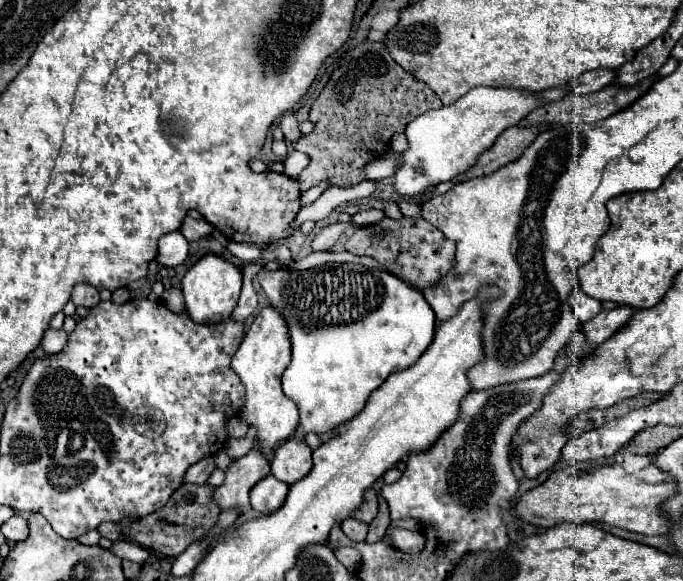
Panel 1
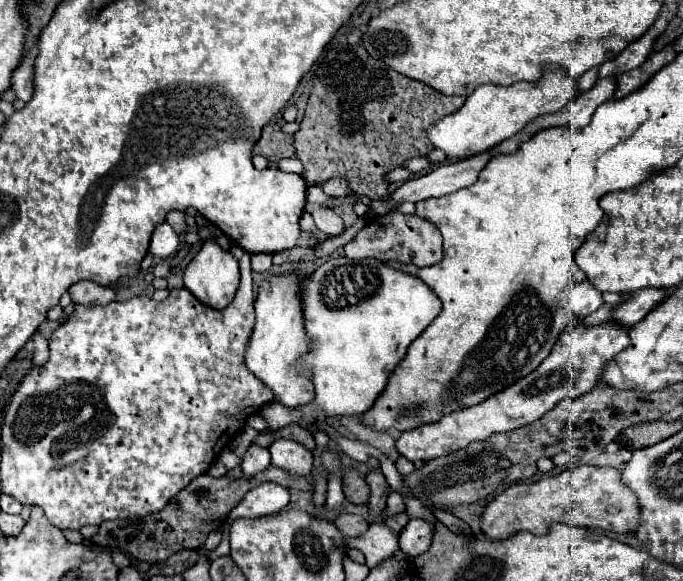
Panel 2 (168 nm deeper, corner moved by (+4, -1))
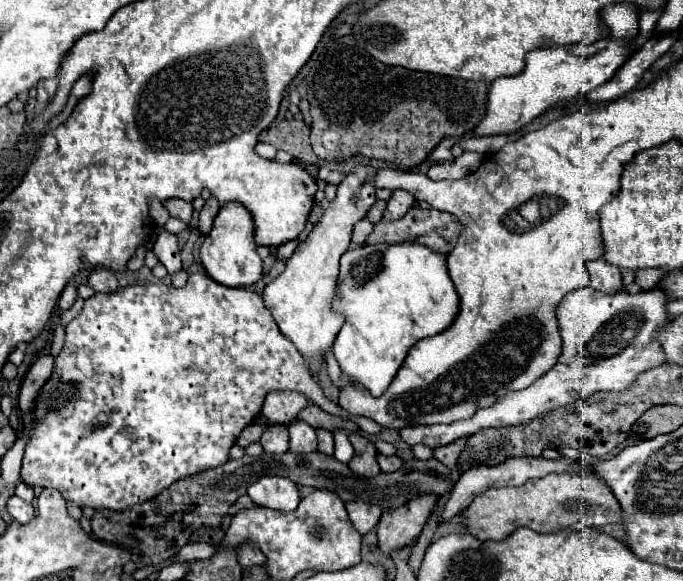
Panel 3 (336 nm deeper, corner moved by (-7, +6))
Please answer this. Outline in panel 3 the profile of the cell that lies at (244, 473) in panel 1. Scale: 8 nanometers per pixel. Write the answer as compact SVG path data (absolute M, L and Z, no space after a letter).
M269 425L261 435L261 445L265 453L285 453L289 449L287 425Z

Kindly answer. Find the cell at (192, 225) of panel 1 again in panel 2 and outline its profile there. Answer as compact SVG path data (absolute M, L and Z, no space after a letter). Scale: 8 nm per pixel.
M170 212L168 218L166 218L166 222L168 222L178 234L182 234L182 232L188 230L188 226L186 226L186 218L184 218L184 212Z

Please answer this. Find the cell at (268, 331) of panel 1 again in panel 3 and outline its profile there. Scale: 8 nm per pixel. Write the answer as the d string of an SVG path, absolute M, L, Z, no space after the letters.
M359 163L349 173L345 173L343 181L337 185L335 201L317 201L317 207L323 209L321 219L315 223L307 239L299 243L287 261L285 271L263 291L265 307L271 311L281 333L293 341L307 363L319 353L327 353L327 349L331 349L343 325L343 317L331 307L339 275L339 257L351 243L353 225L367 215L375 201L375 167Z

